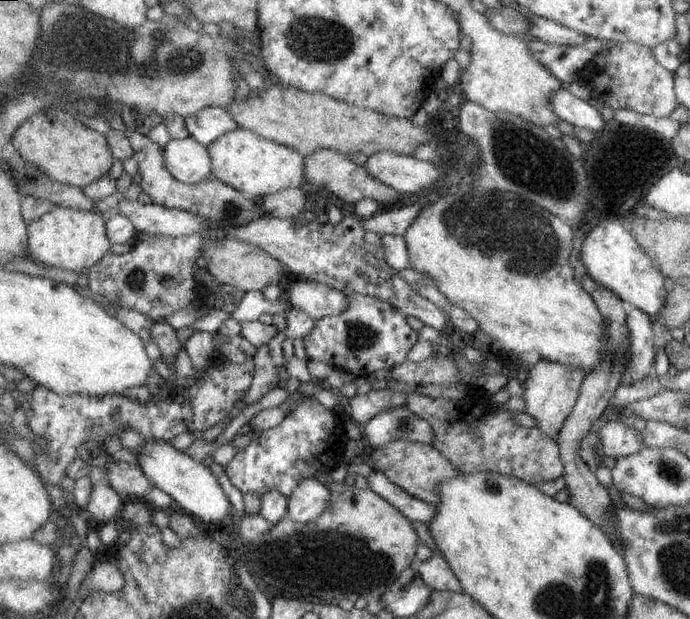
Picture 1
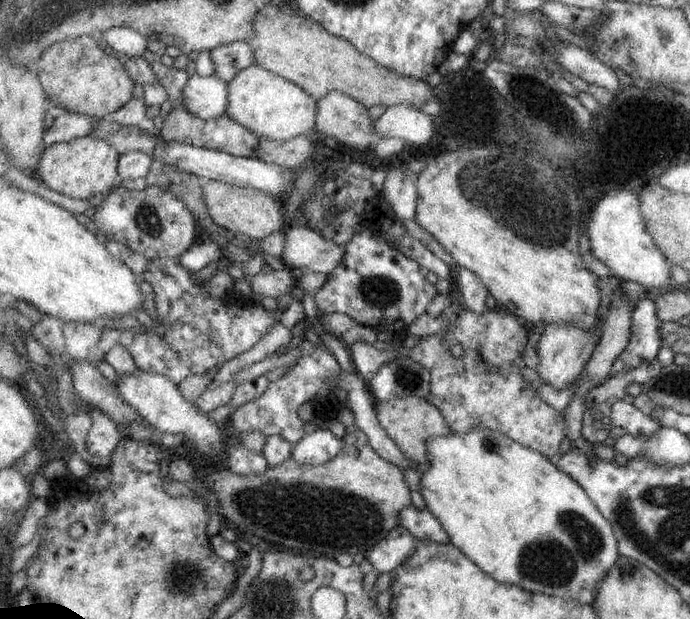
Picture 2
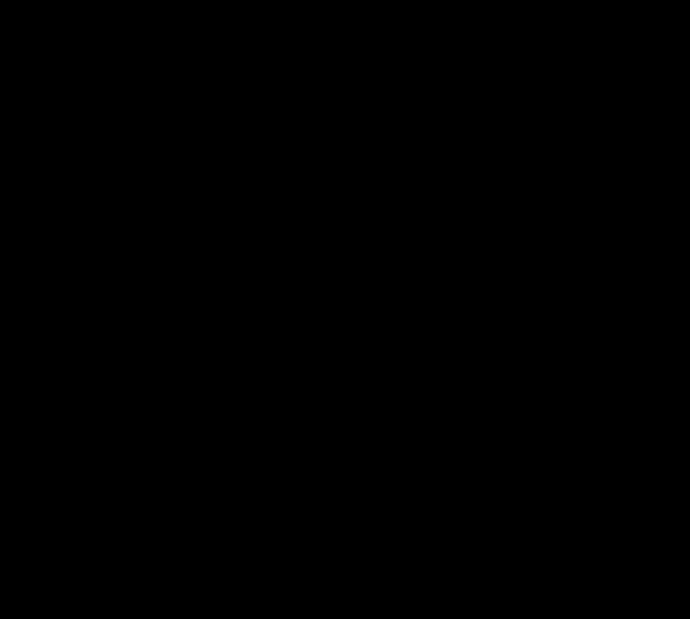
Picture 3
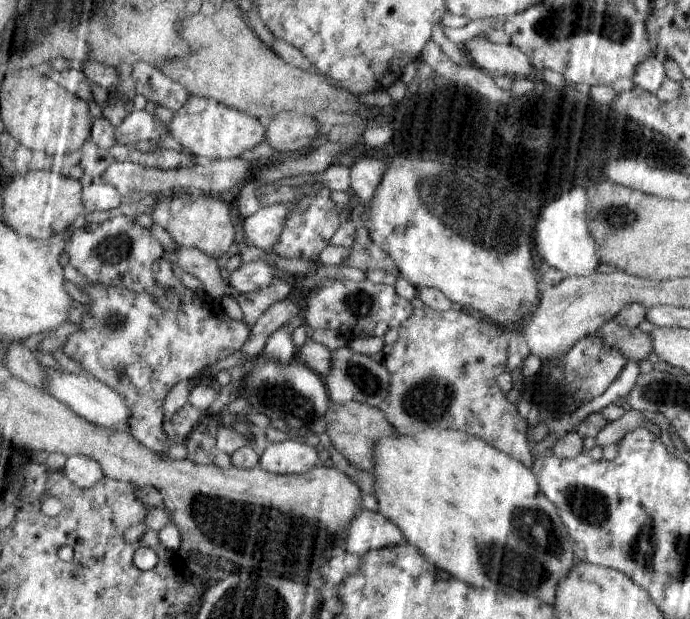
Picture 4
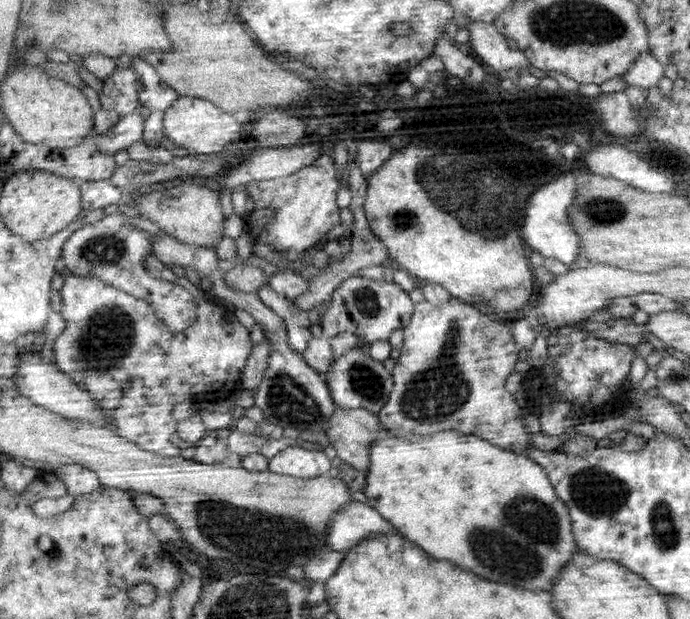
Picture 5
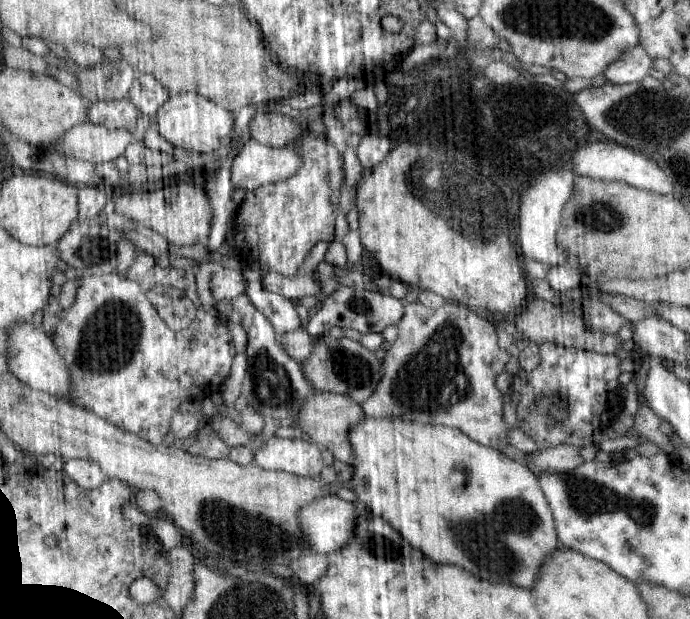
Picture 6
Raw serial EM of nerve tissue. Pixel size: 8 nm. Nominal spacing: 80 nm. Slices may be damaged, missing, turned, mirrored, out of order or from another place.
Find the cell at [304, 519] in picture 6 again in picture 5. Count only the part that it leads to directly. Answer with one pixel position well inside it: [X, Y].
[355, 521]

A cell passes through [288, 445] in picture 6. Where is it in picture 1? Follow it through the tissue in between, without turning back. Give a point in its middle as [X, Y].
[310, 502]

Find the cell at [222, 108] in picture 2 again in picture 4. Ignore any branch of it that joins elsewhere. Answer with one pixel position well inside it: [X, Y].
[142, 126]

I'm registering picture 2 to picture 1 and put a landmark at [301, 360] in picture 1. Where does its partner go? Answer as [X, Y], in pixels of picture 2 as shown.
[309, 314]

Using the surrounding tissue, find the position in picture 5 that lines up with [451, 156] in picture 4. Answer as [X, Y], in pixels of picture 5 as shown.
[458, 151]

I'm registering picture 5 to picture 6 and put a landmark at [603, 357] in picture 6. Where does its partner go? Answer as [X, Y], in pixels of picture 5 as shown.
[612, 347]

